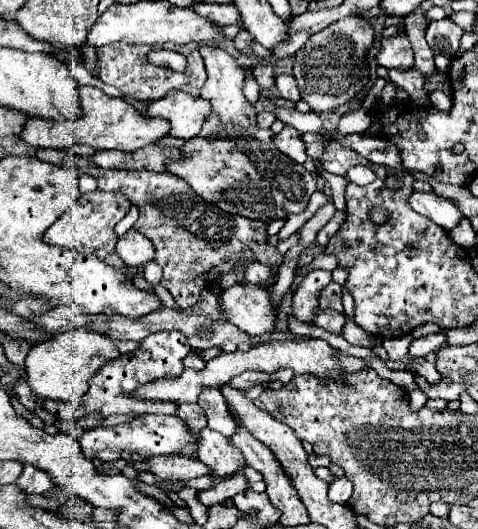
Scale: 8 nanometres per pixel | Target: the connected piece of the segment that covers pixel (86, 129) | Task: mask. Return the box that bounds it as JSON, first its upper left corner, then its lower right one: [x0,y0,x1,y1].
[21,85,169,151]

